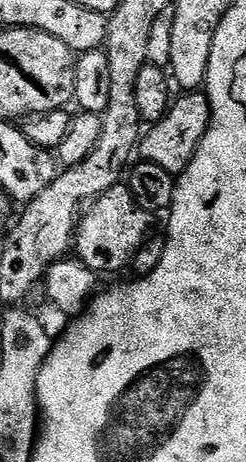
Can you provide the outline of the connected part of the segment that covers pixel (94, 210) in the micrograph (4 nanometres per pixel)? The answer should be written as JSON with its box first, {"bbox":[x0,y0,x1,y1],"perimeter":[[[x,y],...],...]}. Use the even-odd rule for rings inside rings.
{"bbox":[75,183,150,274],"perimeter":[[[128,183],[116,184],[98,200],[92,201],[78,219],[75,225],[76,259],[89,267],[94,274],[128,269],[132,265],[133,255],[150,239],[149,220],[150,213],[144,212],[139,202],[135,202]]]}

